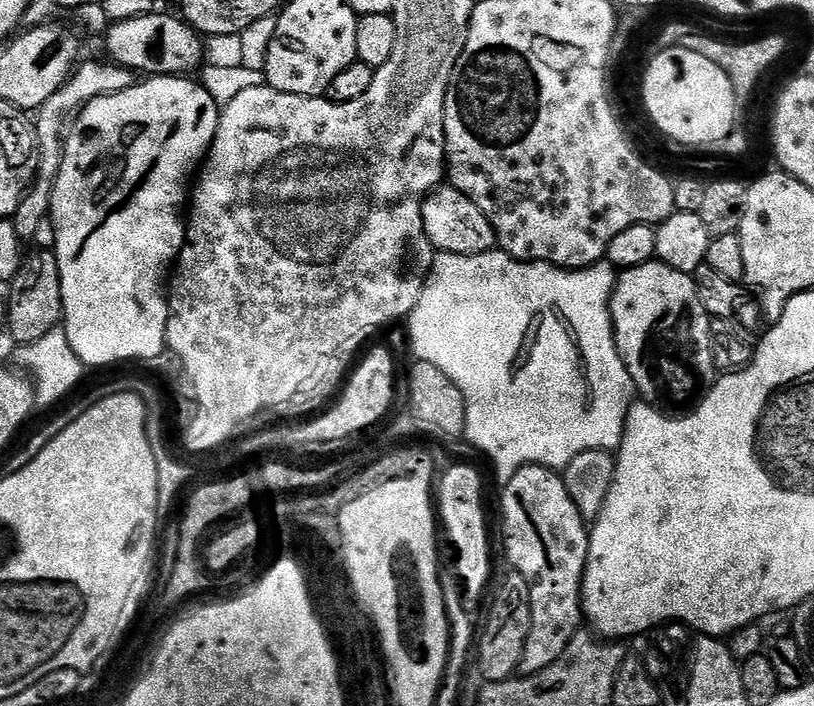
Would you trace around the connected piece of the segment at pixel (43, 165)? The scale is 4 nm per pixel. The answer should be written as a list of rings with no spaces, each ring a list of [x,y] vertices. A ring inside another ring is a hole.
[[[88,60],[84,65],[81,63],[68,77],[67,82],[57,92],[50,94],[50,98],[46,98],[46,102],[35,113],[34,123],[40,161],[36,167],[36,178],[32,181],[28,191],[25,192],[14,217],[16,232],[21,241],[28,242],[28,240],[34,239],[40,232],[40,223],[43,220],[45,223],[49,219],[52,187],[60,169],[62,141],[66,135],[66,129],[69,127],[70,117],[94,98],[118,94],[137,83],[137,73],[133,72],[132,69],[121,68],[119,64],[111,62],[103,63],[99,64],[96,60]]]

